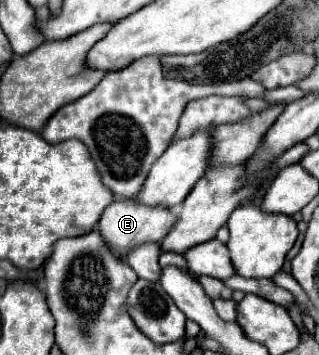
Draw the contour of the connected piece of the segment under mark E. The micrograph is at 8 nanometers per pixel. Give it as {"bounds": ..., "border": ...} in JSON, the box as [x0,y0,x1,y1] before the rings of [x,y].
{"bounds":[96,200,176,260],"border":[[[116,200],[104,210],[96,228],[102,234],[106,246],[110,246],[110,250],[118,258],[124,260],[128,256],[128,252],[134,250],[136,246],[140,246],[144,242],[160,242],[168,234],[170,226],[174,224],[174,218],[176,218],[174,212],[166,210],[166,208],[148,208],[134,200]]]}

